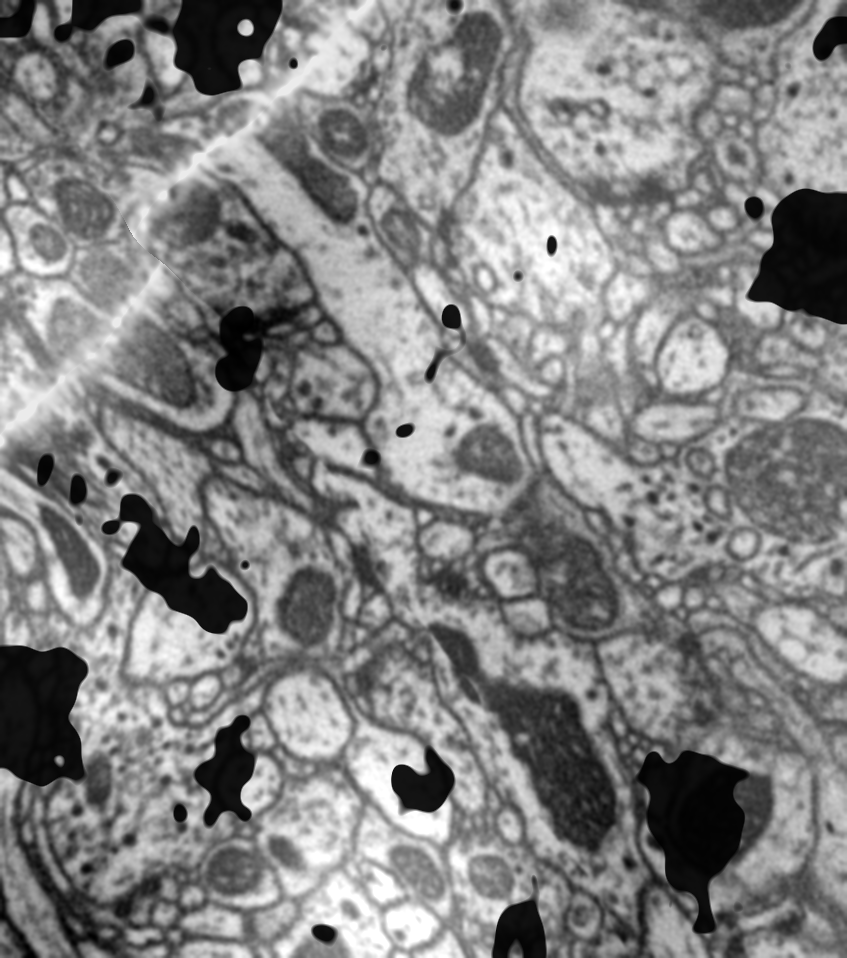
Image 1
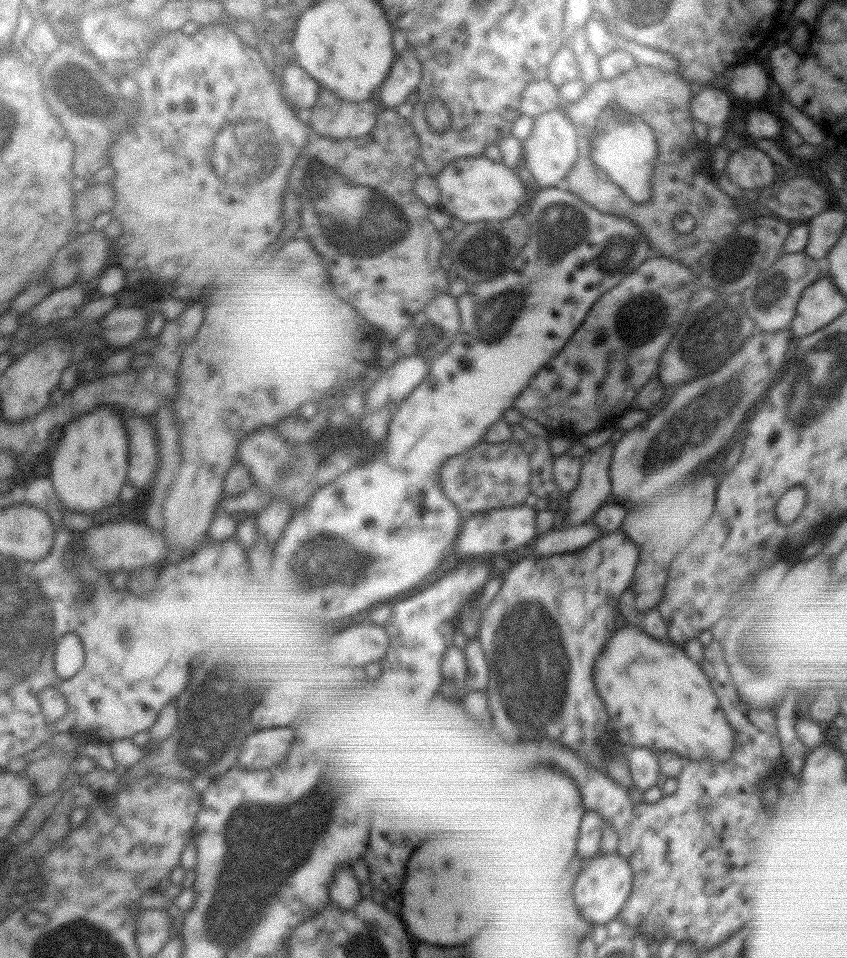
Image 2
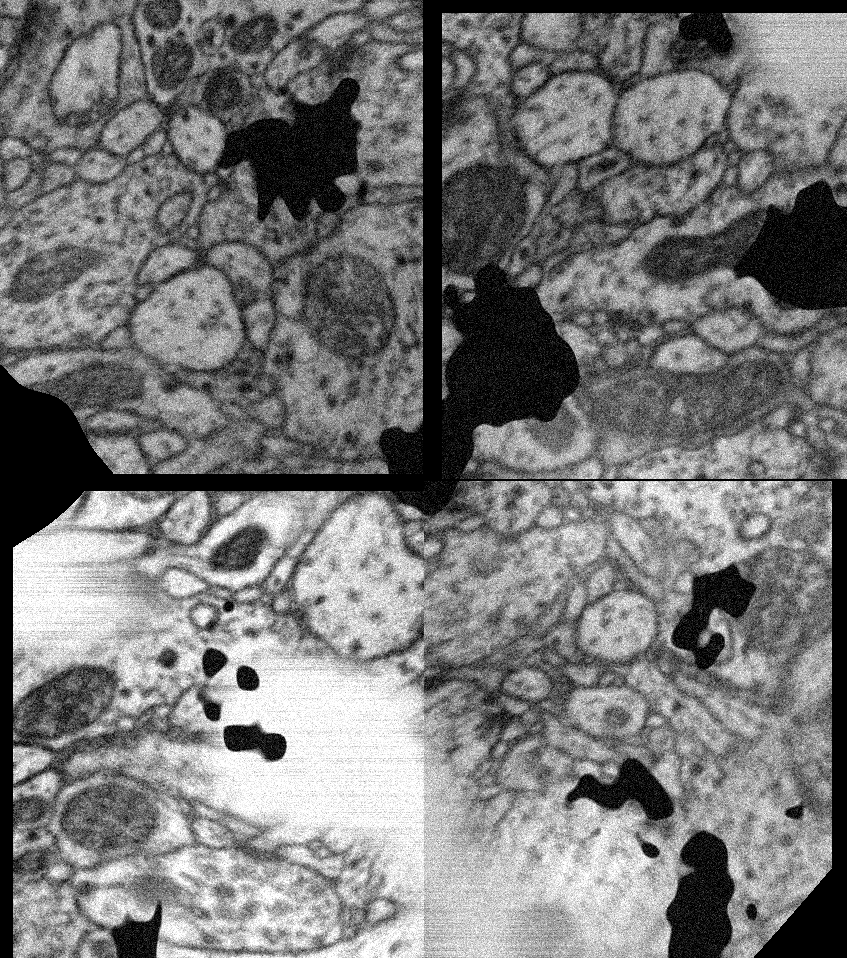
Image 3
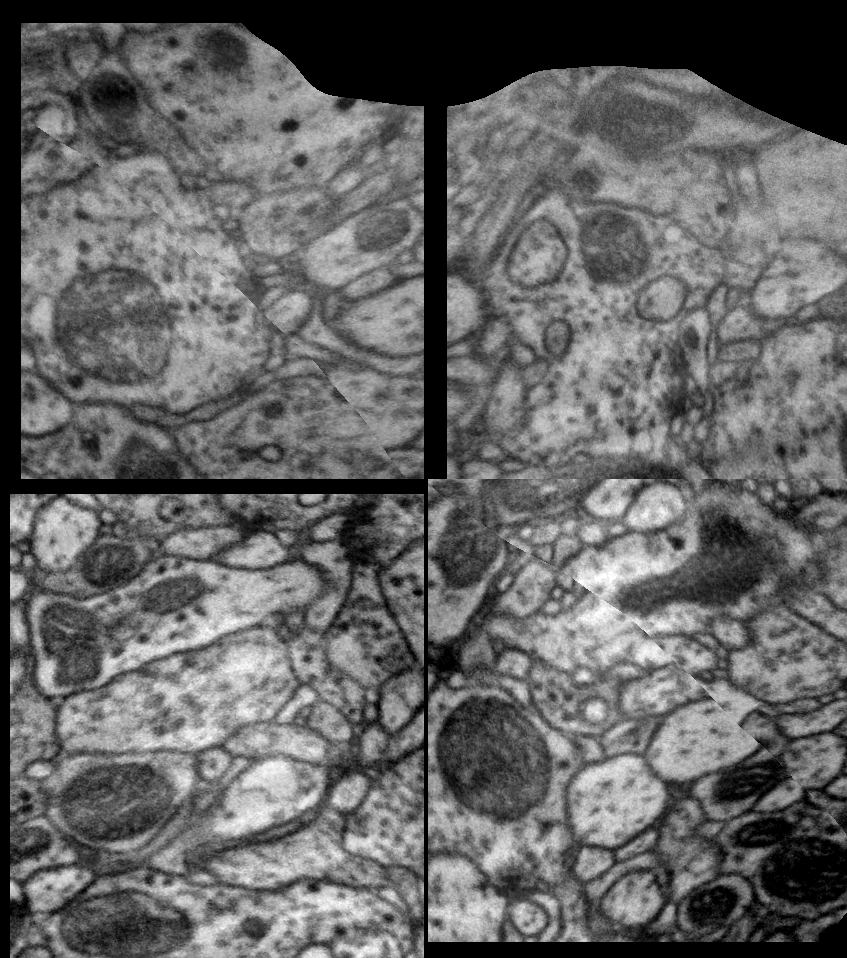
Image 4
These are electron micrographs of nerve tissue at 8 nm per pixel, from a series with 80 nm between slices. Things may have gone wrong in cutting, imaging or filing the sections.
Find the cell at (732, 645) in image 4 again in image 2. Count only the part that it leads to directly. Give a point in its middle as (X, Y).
(345, 889)

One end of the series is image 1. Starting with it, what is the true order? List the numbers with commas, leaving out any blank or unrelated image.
1, 2, 3, 4

